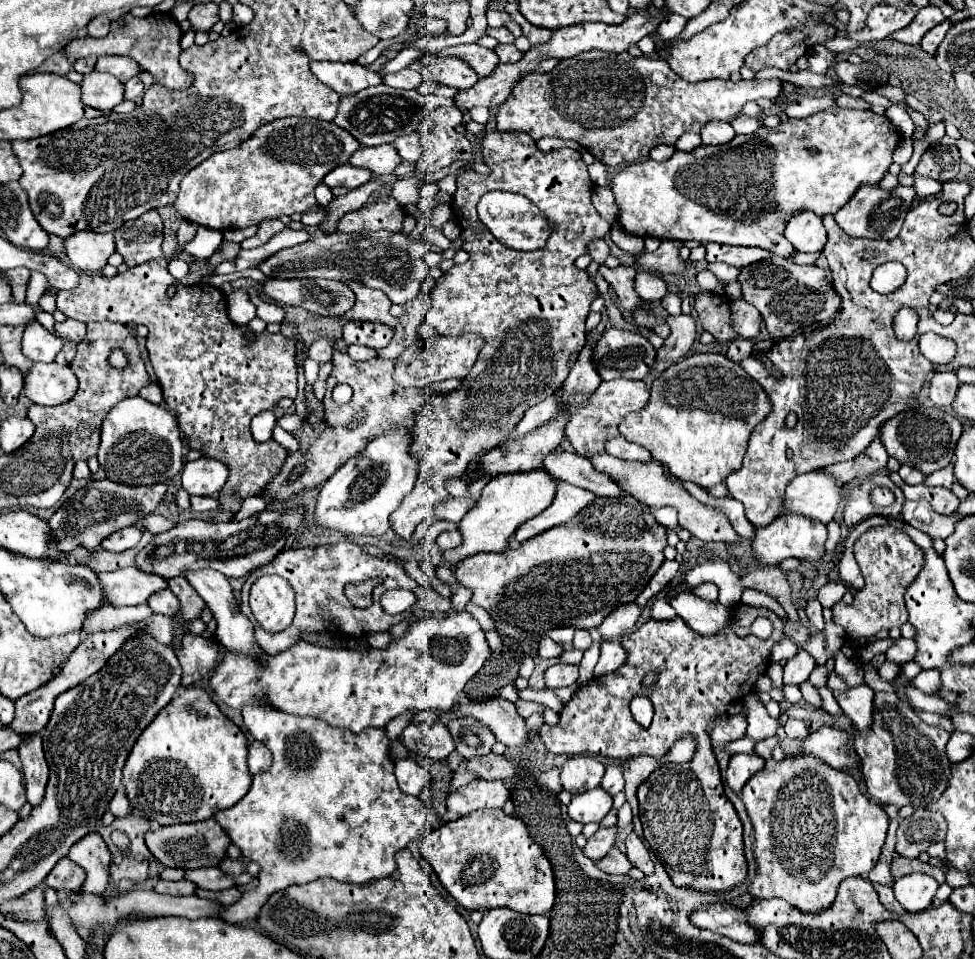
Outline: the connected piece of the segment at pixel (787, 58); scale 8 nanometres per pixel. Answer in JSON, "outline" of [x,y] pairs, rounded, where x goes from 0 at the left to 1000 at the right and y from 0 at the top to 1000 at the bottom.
{"outline":[[[816,30],[798,34],[794,41],[790,41],[788,47],[769,53],[763,59],[763,68],[771,74],[779,74],[784,70],[798,70],[802,74],[808,74],[818,59],[827,57],[829,49],[825,47],[825,43],[827,36]]]}

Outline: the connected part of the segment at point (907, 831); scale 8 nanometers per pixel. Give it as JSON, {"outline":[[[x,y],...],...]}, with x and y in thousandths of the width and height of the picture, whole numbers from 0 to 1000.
{"outline":[[[939,844],[933,852],[925,854],[919,873],[921,873],[919,887],[925,894],[937,896],[956,879],[966,877],[970,873],[970,854],[966,852],[966,848]]]}

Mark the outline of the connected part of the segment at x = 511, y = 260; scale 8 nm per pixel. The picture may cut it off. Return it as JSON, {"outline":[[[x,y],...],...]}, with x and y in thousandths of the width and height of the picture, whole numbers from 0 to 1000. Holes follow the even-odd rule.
{"outline":[[[507,135],[507,137],[498,137],[498,139],[496,139],[496,143],[494,143],[494,147],[492,147],[492,162],[494,162],[494,168],[503,174],[503,180],[501,180],[501,182],[494,182],[494,180],[488,180],[488,178],[480,178],[480,180],[470,182],[470,187],[468,187],[470,197],[468,197],[468,201],[464,203],[464,220],[466,220],[468,230],[470,230],[472,237],[474,237],[472,249],[476,249],[474,260],[480,264],[480,272],[474,274],[474,276],[464,276],[451,291],[447,291],[445,306],[442,306],[443,317],[441,324],[439,324],[437,328],[436,335],[441,339],[445,339],[445,343],[447,343],[449,349],[490,347],[492,351],[496,351],[498,358],[496,358],[496,362],[494,362],[494,368],[490,370],[490,376],[488,376],[486,385],[478,391],[478,395],[476,395],[474,401],[472,401],[472,406],[468,406],[468,408],[459,410],[459,412],[447,412],[447,414],[431,429],[431,437],[429,437],[429,456],[427,456],[427,462],[423,464],[423,472],[425,472],[427,479],[429,479],[429,499],[427,499],[425,510],[412,520],[408,533],[404,533],[404,535],[400,537],[400,550],[404,552],[404,556],[408,558],[408,562],[416,562],[416,564],[423,560],[423,556],[425,556],[427,550],[429,550],[429,545],[435,543],[437,539],[441,539],[441,537],[445,535],[447,527],[463,519],[459,512],[456,511],[455,506],[457,502],[464,499],[464,497],[474,497],[476,491],[478,491],[478,487],[480,487],[480,483],[482,483],[492,470],[503,470],[503,468],[507,468],[507,466],[511,464],[511,460],[515,460],[515,456],[519,456],[519,452],[523,452],[523,447],[527,447],[527,443],[531,441],[531,435],[535,435],[535,431],[539,431],[539,426],[544,426],[544,422],[550,422],[552,418],[558,418],[560,414],[568,412],[568,410],[572,408],[572,401],[576,401],[576,397],[583,393],[583,389],[585,389],[585,385],[587,385],[587,379],[593,374],[593,368],[597,366],[597,362],[599,362],[599,358],[601,358],[599,335],[601,335],[601,331],[603,331],[603,326],[605,326],[605,316],[613,310],[611,295],[603,289],[601,283],[591,281],[591,278],[589,278],[589,272],[591,272],[591,268],[603,264],[605,251],[619,247],[619,245],[628,239],[628,235],[626,235],[622,228],[615,226],[615,222],[609,218],[609,214],[607,214],[607,210],[605,210],[605,199],[607,199],[609,191],[605,189],[603,174],[601,174],[601,170],[597,168],[595,160],[593,160],[591,155],[572,155],[572,157],[566,157],[566,160],[558,160],[558,157],[554,157],[554,155],[550,153],[550,147],[548,147],[542,139],[533,139],[533,137],[511,137],[511,135]],[[505,197],[515,197],[515,199],[533,201],[533,203],[542,205],[542,208],[544,208],[550,216],[554,216],[558,222],[562,222],[562,228],[570,235],[570,239],[568,239],[568,243],[564,245],[564,249],[562,249],[562,253],[560,253],[558,260],[544,262],[544,264],[527,262],[527,260],[515,258],[515,255],[505,247],[505,243],[498,239],[498,235],[494,235],[494,230],[490,228],[490,222],[488,222],[488,214],[490,214],[492,205],[494,205],[496,201],[505,199]]]}

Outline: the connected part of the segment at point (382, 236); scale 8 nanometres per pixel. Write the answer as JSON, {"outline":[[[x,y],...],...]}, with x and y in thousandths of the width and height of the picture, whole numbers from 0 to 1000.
{"outline":[[[373,243],[373,245],[330,245],[314,253],[289,260],[265,274],[265,281],[281,291],[345,291],[345,293],[371,293],[384,301],[390,301],[398,308],[404,318],[414,318],[423,314],[433,293],[439,289],[439,276],[435,274],[435,264],[439,255],[435,251],[423,253],[412,243]]]}

